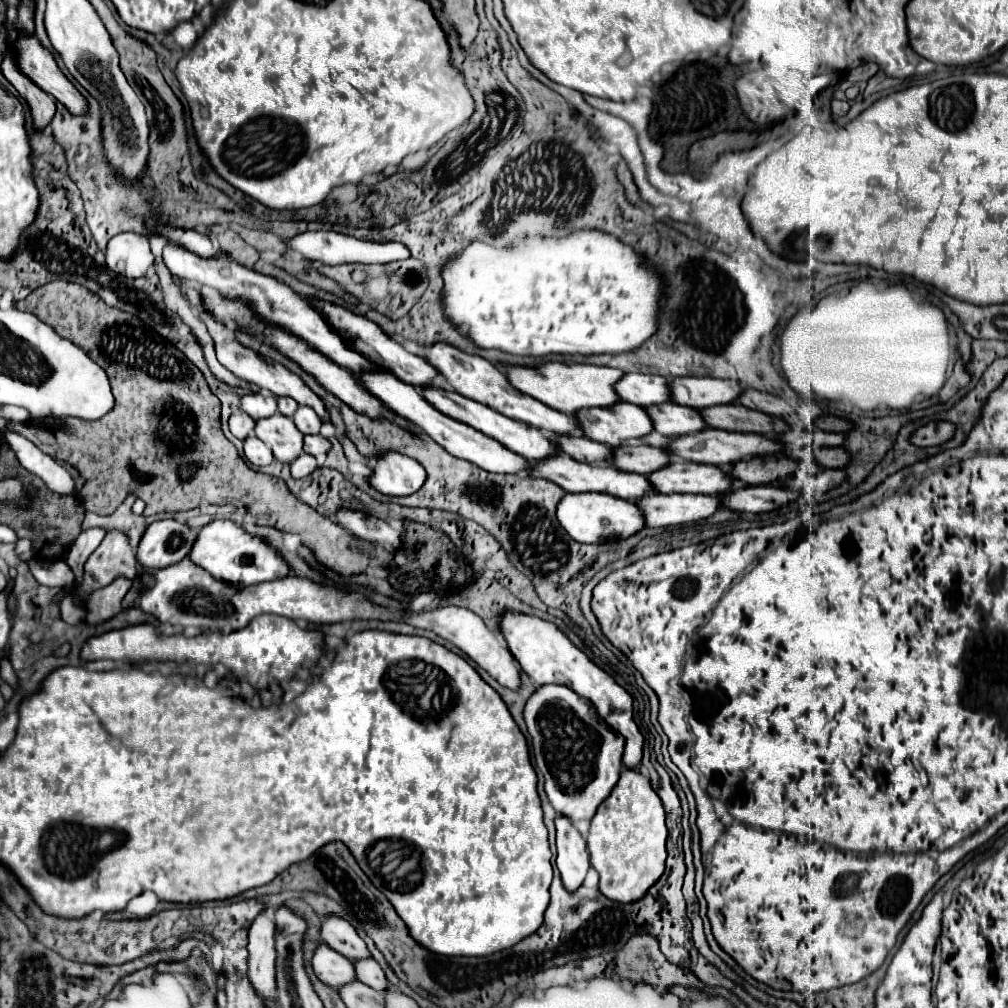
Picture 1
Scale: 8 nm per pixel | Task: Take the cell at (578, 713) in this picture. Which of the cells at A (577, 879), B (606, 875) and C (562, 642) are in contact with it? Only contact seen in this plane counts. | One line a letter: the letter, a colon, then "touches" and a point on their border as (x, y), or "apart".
A: touches (565, 818)
B: touches (608, 794)
C: touches (596, 713)

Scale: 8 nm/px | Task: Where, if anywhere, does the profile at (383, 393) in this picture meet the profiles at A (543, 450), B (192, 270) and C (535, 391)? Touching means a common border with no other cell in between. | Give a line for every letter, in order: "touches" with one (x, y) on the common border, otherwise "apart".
A: touches (472, 427)
B: touches (368, 370)
C: apart

